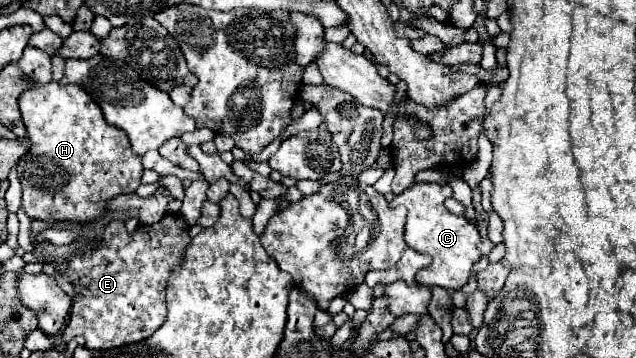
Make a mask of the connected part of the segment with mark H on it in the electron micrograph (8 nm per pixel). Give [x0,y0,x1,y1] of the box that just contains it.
[17,85,141,223]

